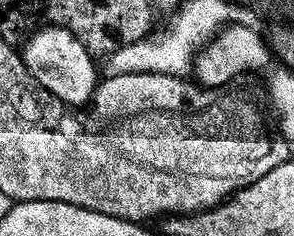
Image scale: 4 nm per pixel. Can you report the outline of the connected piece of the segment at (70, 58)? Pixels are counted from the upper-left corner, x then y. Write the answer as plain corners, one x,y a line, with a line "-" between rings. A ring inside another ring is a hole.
45,25
42,28
42,31
35,32
25,43
23,58
26,69
34,75
39,85
43,85
63,102
70,105
88,104
99,82
97,67
93,64
94,56
66,27

